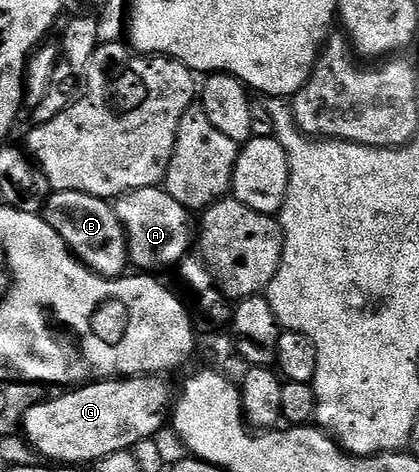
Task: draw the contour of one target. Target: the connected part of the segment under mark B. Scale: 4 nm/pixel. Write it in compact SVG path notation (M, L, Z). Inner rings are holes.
M75 190L50 191L43 215L51 230L55 230L55 234L63 238L63 242L74 256L95 274L115 280L130 271L129 239L125 227L119 222L116 207L110 201Z

